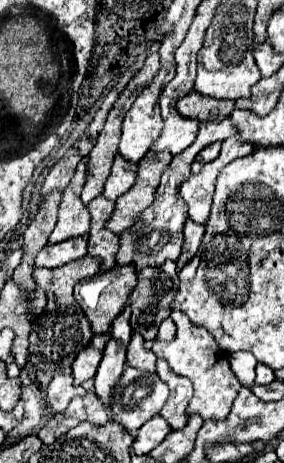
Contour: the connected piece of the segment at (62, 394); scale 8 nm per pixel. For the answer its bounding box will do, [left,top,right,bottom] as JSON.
[46,374,86,412]

